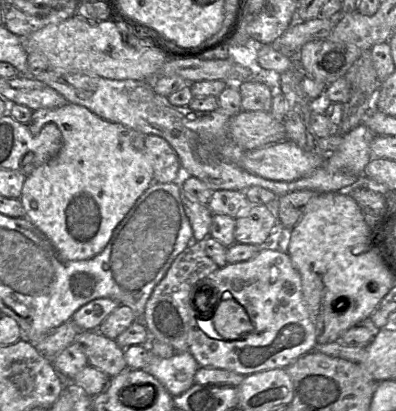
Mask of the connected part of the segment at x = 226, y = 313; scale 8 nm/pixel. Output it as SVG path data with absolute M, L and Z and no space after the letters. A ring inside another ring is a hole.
M235 299L218 303L211 320L222 340L243 339L252 331L252 323L246 310Z

